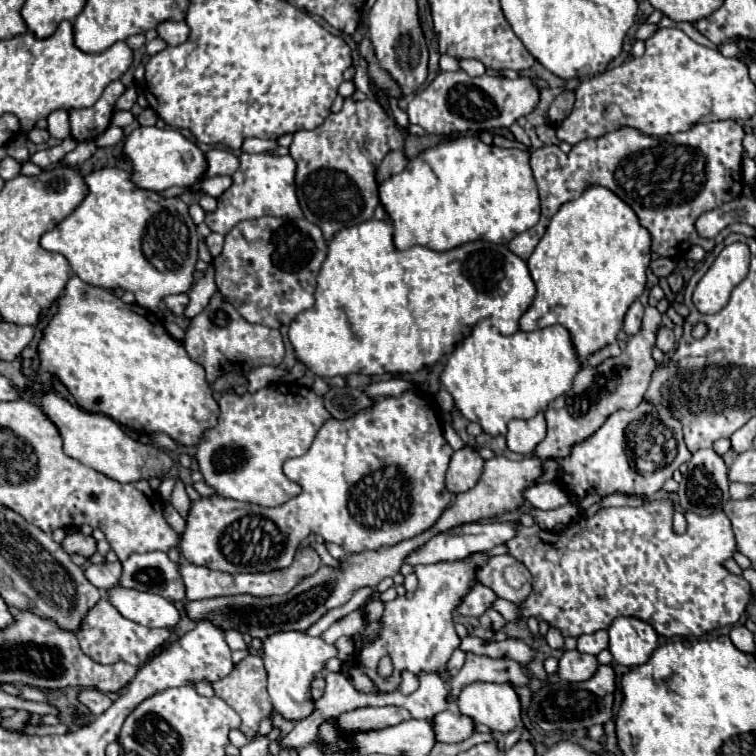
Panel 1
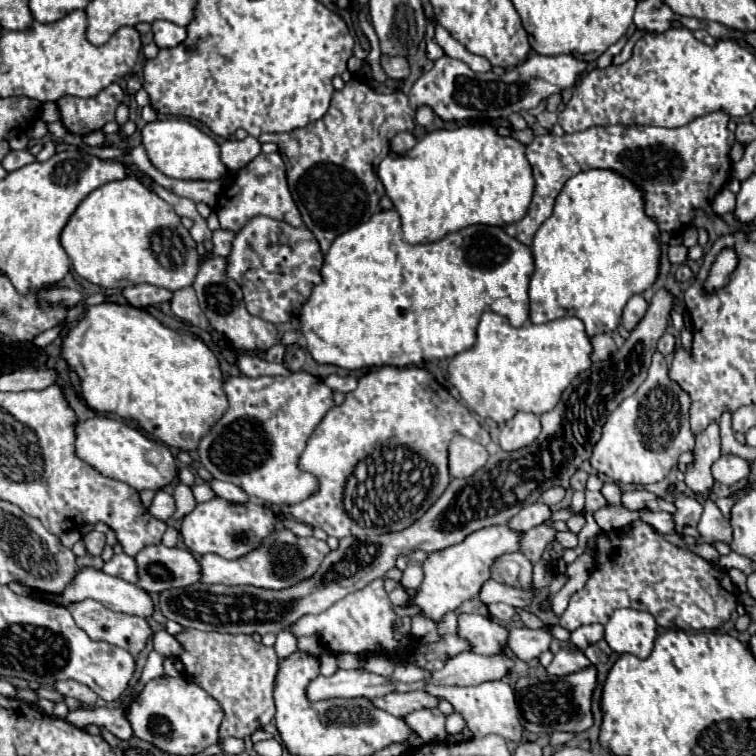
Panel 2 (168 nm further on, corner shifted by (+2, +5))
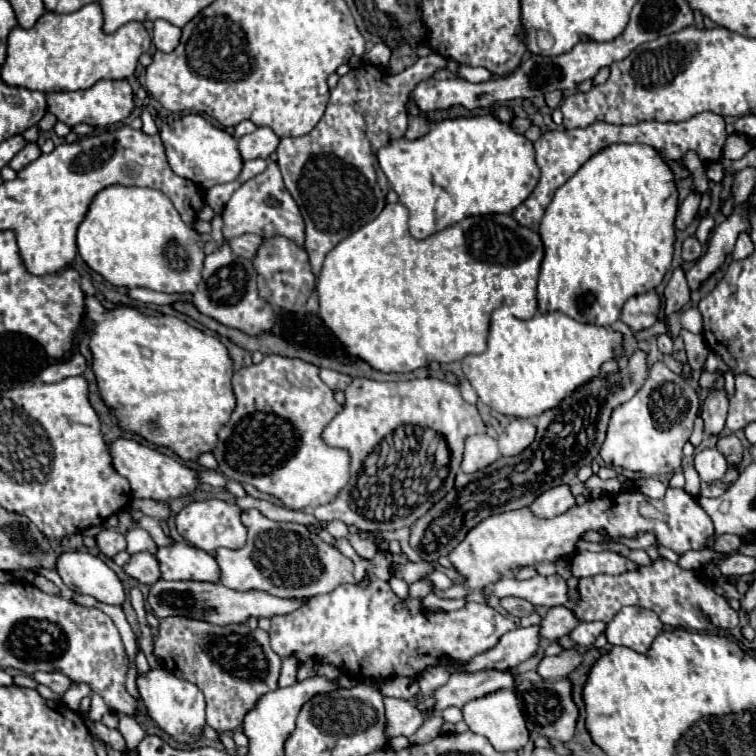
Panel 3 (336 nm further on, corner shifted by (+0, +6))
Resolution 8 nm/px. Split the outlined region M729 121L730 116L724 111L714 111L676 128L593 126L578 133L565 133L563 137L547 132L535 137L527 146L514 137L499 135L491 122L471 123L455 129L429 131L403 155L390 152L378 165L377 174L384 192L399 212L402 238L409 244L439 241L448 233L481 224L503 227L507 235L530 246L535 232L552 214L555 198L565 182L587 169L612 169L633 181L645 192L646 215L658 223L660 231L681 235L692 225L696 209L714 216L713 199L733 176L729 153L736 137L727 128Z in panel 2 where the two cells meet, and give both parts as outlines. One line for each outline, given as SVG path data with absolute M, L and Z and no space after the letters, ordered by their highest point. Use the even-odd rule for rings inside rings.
M714 111L676 128L593 126L578 133L565 133L563 137L551 132L535 137L526 146L535 183L532 201L525 216L506 225L507 235L530 246L535 232L552 214L555 198L565 182L587 169L612 169L633 181L645 192L646 215L658 223L660 231L683 234L692 225L696 209L714 216L713 199L733 176L729 153L736 137L727 128L729 121L730 116L724 111Z
M471 123L455 129L429 131L403 155L390 152L377 168L384 192L399 212L402 238L409 244L439 241L448 233L469 225L496 225L505 228L526 215L535 188L526 146L514 137L497 133L489 123Z

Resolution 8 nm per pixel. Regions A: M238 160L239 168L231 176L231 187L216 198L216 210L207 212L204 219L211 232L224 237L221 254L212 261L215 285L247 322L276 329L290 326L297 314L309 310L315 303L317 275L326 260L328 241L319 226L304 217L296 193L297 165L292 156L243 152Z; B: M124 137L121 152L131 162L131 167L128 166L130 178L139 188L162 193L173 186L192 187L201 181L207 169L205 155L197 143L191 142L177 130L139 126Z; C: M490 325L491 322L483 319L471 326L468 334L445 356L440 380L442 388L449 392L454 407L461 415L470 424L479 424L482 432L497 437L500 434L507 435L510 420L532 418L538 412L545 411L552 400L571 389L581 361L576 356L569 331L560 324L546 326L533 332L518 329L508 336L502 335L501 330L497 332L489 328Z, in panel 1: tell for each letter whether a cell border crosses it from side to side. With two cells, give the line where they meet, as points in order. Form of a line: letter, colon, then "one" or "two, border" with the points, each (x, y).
A: two, border (304, 217), (290, 218), (268, 214), (252, 219), (244, 219), (239, 221), (224, 237)
B: one
C: one

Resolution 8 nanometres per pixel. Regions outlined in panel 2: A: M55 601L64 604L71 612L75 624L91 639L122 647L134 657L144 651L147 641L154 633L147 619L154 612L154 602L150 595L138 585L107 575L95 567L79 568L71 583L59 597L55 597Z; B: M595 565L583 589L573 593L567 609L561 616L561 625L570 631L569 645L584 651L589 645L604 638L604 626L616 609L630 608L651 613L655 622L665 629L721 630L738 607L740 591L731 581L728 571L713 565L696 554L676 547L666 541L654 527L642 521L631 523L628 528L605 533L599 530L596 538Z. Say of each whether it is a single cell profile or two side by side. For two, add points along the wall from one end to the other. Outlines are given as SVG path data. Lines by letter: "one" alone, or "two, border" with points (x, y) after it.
A: two, border (64, 604), (92, 598), (112, 610), (146, 618)
B: two, border (604, 625), (599, 622), (584, 624), (571, 632)

